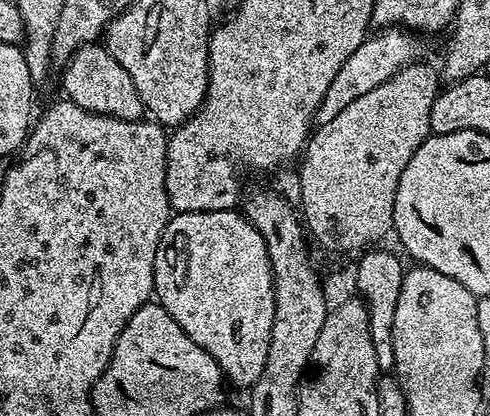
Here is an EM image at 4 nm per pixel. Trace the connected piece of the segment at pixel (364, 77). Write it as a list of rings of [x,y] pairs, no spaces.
[[[387,27],[374,34],[363,41],[360,49],[356,49],[356,53],[352,53],[352,57],[348,57],[344,65],[340,65],[340,73],[336,73],[336,81],[328,85],[328,93],[324,93],[324,101],[320,101],[318,106],[316,119],[319,124],[332,121],[332,117],[338,116],[347,105],[352,105],[356,97],[364,97],[364,93],[376,89],[376,85],[384,85],[388,77],[396,77],[396,73],[400,73],[409,63],[423,58],[422,43],[418,40],[421,38],[409,29]]]

